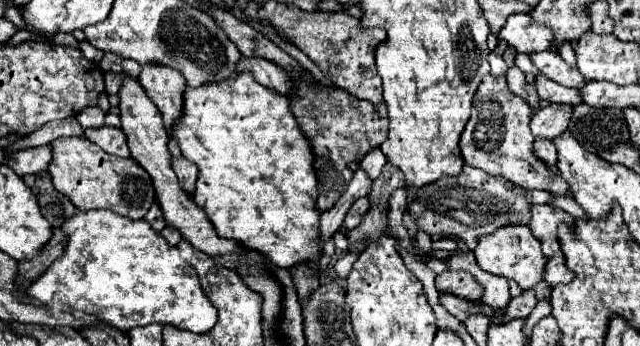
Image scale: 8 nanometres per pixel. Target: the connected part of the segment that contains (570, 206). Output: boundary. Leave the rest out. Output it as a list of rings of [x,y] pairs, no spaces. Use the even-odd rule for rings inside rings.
[[[568,193],[568,195],[564,195],[564,197],[554,197],[554,195],[550,195],[550,203],[556,205],[556,207],[560,207],[560,209],[564,209],[566,213],[570,213],[570,215],[574,215],[574,217],[586,217],[586,213],[584,213],[584,211],[580,209],[580,205],[574,201],[572,193]]]

